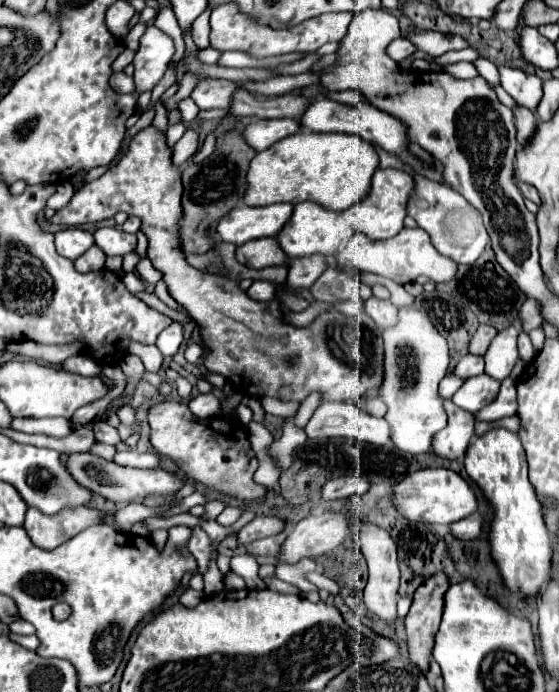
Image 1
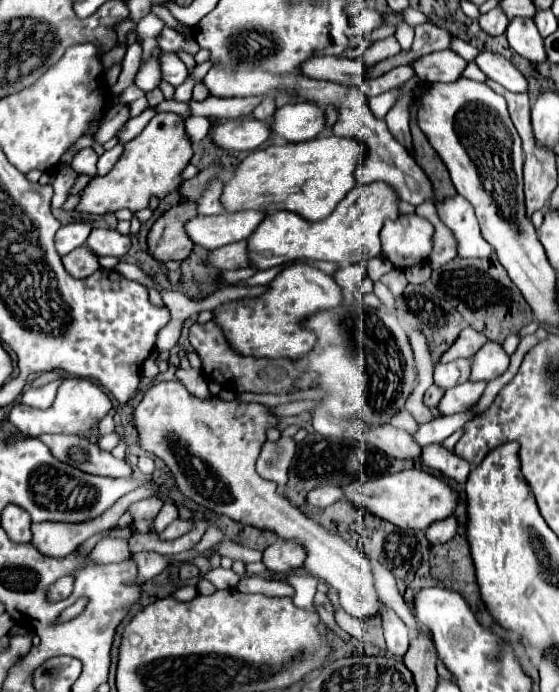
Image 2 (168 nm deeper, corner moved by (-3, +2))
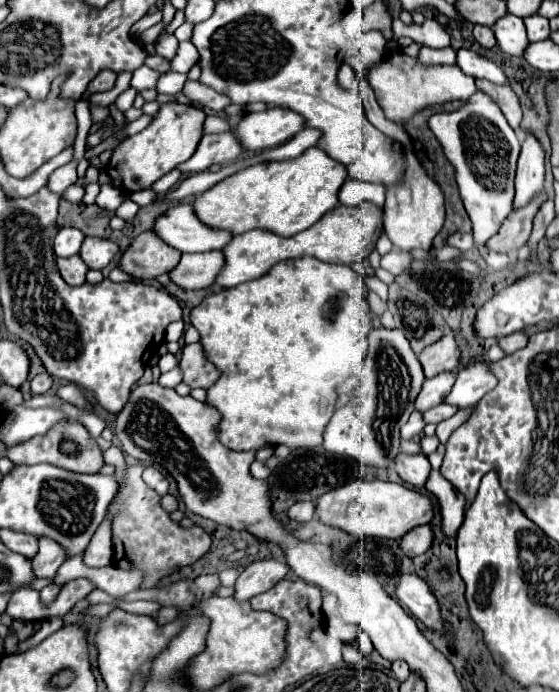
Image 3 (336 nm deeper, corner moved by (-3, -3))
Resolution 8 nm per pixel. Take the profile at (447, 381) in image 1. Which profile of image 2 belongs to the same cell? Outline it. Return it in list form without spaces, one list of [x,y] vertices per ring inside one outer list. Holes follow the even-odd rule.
[[[433,384],[433,386],[431,386],[427,392],[425,392],[425,398],[423,398],[425,406],[427,406],[427,408],[431,408],[431,406],[437,406],[443,394],[445,394],[445,390],[443,390],[443,388],[437,388],[437,386]]]

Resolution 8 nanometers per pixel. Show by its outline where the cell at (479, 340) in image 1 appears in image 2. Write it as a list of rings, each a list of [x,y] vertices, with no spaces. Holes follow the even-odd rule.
[[[463,328],[463,332],[459,334],[459,338],[455,340],[455,344],[441,356],[441,362],[451,362],[455,358],[473,358],[475,352],[487,342],[487,338],[473,330],[473,328]]]

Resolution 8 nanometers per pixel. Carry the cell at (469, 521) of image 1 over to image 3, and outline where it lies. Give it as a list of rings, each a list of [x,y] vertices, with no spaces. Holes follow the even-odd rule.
[[[419,525],[417,529],[411,529],[409,533],[405,533],[405,537],[397,539],[397,543],[403,549],[403,553],[409,559],[413,559],[431,547],[431,539],[433,539],[433,533],[429,525]]]

